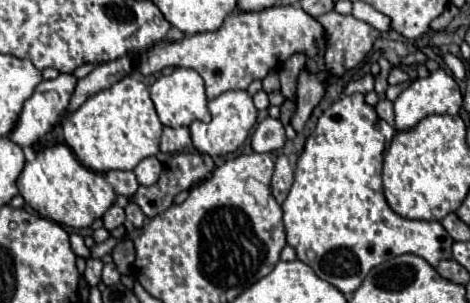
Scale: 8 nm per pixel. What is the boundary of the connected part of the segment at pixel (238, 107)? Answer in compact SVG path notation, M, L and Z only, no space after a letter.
M230 90L220 94L218 98L208 102L208 110L212 114L212 120L208 124L204 122L192 122L190 124L190 136L192 136L192 144L198 152L210 154L210 156L226 156L230 152L236 152L246 138L250 136L254 124L256 124L256 116L258 110L252 104L252 96L246 90Z

